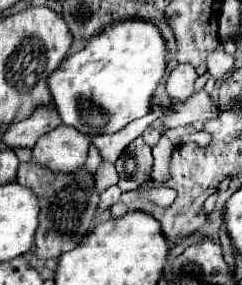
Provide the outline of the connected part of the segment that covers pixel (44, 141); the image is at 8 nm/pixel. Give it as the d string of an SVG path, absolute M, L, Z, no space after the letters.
M61 125L37 141L31 162L55 173L75 173L85 165L89 145L91 139L87 135L75 127Z

